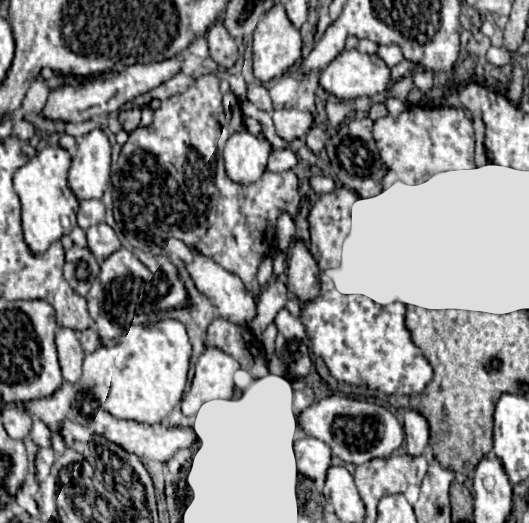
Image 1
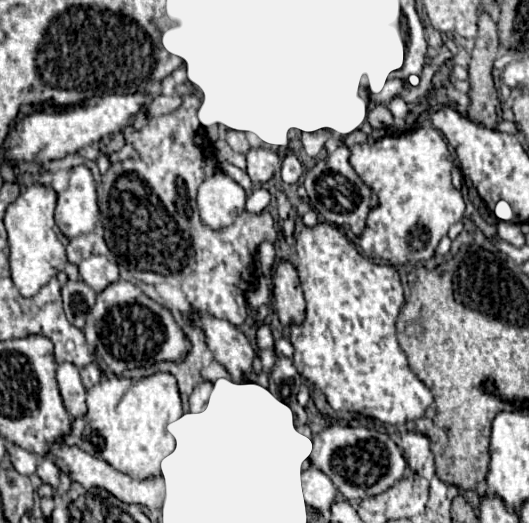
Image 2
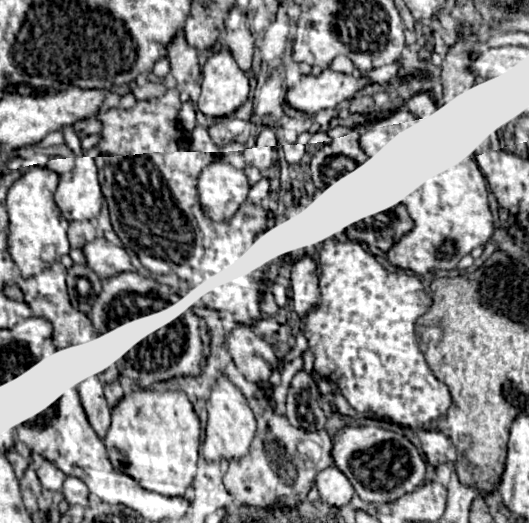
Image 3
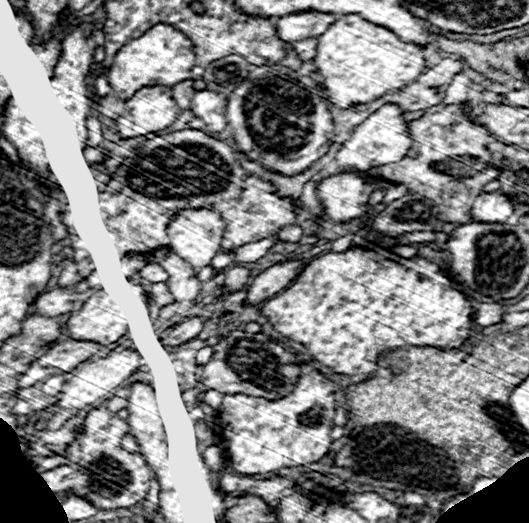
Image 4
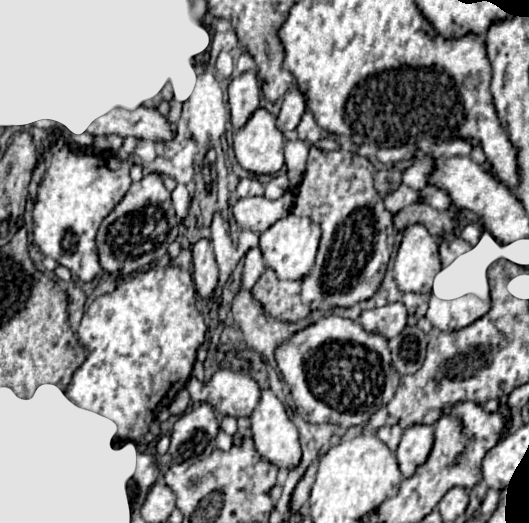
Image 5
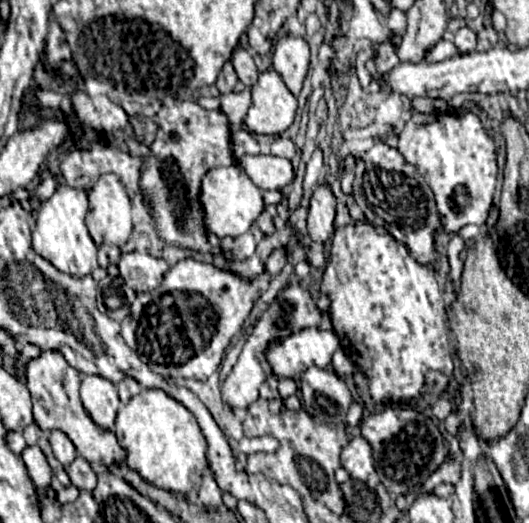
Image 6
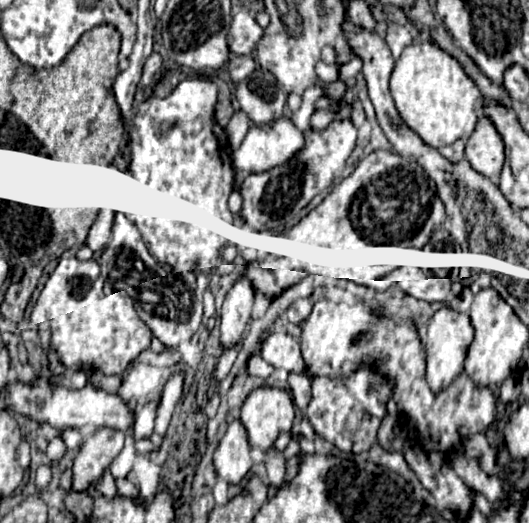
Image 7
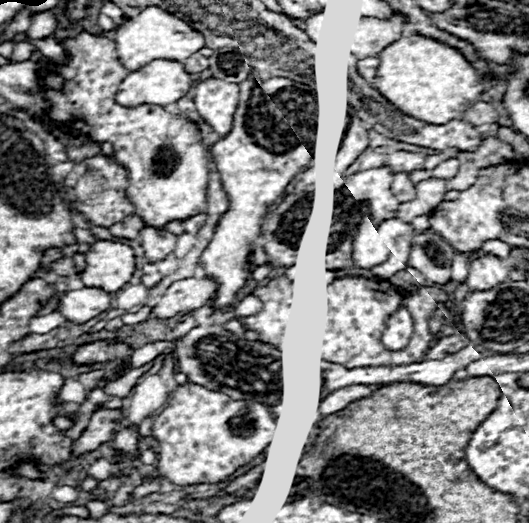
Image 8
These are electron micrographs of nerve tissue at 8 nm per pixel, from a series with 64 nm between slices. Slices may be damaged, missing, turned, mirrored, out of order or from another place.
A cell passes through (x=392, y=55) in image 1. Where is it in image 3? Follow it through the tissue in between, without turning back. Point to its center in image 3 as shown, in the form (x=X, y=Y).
(x=343, y=65)

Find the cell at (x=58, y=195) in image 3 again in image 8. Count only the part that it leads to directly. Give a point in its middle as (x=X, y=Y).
(x=163, y=82)

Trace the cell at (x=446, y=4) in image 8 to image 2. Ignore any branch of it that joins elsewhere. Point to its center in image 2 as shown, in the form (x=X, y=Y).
(x=48, y=472)

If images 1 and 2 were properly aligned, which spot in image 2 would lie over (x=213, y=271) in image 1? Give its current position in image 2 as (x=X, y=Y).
(x=200, y=313)

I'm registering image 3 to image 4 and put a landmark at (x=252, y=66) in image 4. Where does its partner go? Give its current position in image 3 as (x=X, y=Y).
(x=89, y=317)

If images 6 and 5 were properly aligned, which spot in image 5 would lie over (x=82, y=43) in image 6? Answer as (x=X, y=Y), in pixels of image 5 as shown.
(x=453, y=98)

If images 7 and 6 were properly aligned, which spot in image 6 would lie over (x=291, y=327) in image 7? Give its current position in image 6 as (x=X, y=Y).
(x=265, y=199)

